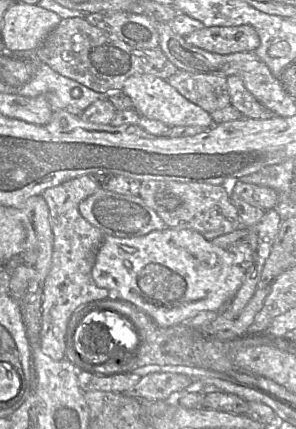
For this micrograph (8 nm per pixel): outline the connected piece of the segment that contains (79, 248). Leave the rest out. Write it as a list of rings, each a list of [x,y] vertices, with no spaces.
[[[82,175],[41,194],[49,209],[53,251],[51,267],[43,283],[40,346],[44,354],[56,361],[66,358],[66,332],[73,313],[80,306],[94,305],[112,296],[108,289],[98,287],[92,277],[92,268],[106,235],[86,220],[78,209],[79,203],[99,187],[103,186],[88,175]]]

